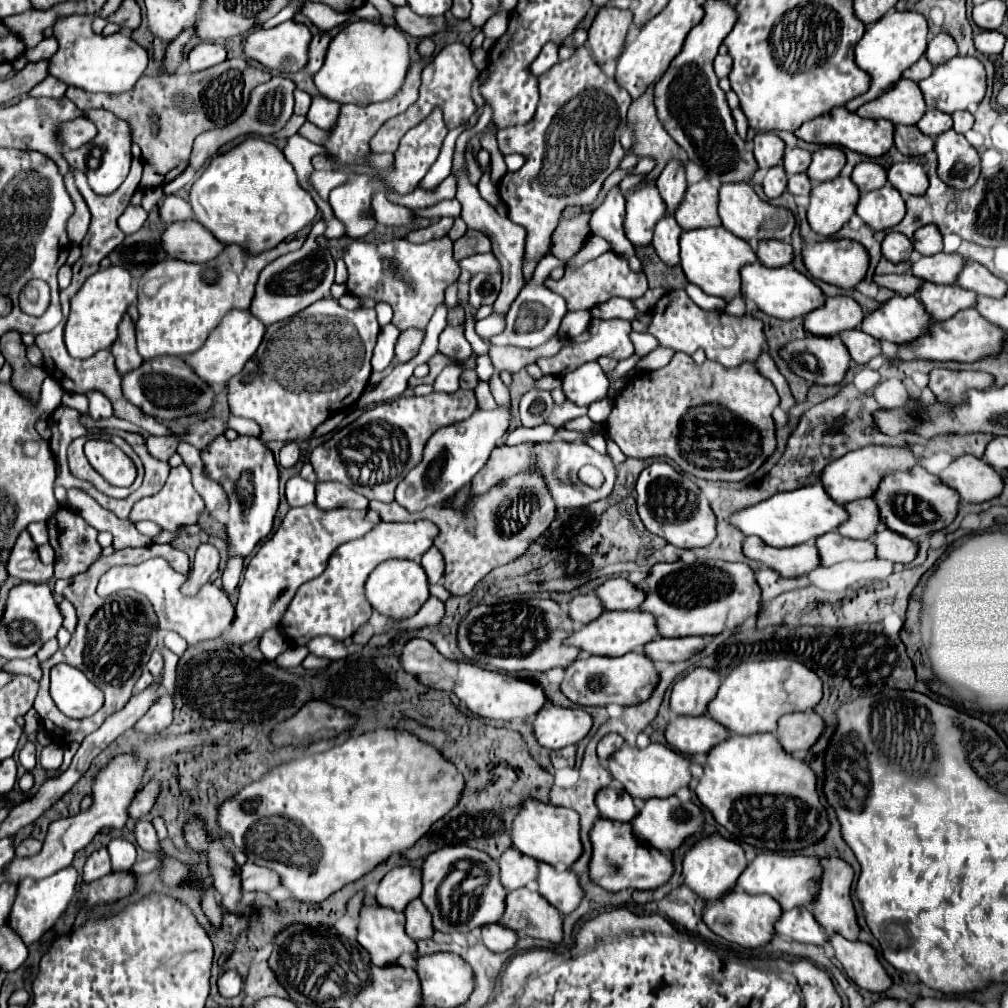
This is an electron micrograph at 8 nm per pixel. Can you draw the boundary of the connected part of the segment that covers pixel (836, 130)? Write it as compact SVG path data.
M844 106L834 108L828 114L822 114L822 116L810 120L810 122L804 122L794 134L804 142L816 142L816 144L826 144L826 146L842 146L842 148L850 148L850 150L864 154L864 156L870 156L870 158L878 158L894 146L894 140L892 140L894 124L890 120L858 118L856 114L848 112Z

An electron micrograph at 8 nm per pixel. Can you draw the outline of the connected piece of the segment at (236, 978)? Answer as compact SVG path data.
M226 970L220 978L218 978L218 992L224 998L234 998L242 992L242 978L236 970Z

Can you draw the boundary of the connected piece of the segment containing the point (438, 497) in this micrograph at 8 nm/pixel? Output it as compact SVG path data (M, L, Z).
M496 406L494 410L476 410L470 418L436 430L426 444L422 462L412 468L412 472L398 484L396 502L406 510L420 512L426 506L438 506L440 502L456 494L482 470L490 452L508 432L510 418L510 408Z

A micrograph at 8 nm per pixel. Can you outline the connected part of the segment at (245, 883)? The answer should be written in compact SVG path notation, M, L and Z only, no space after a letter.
M246 862L242 866L242 890L244 892L270 892L276 886L280 886L280 880L274 870L256 866L252 862Z

